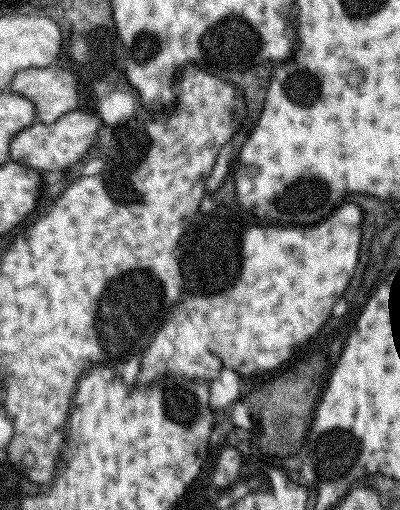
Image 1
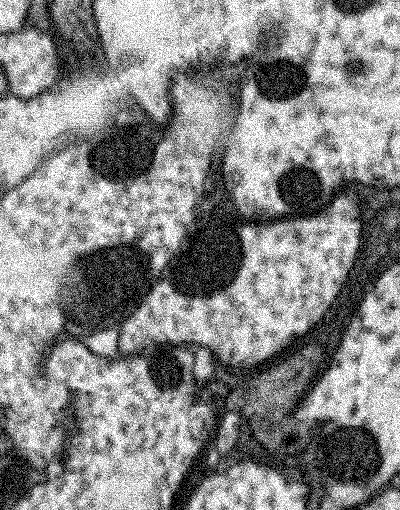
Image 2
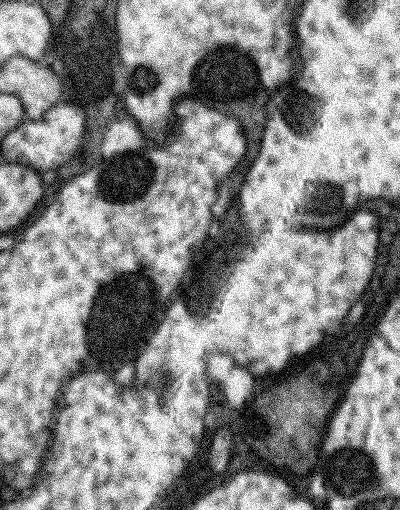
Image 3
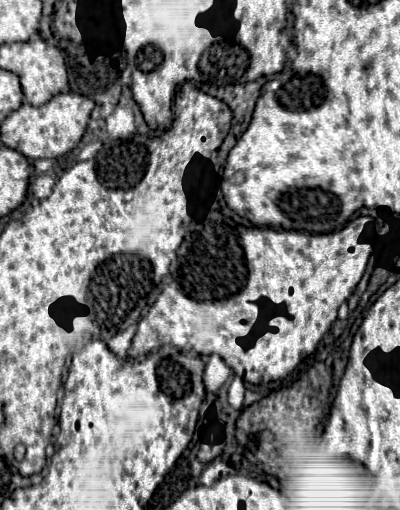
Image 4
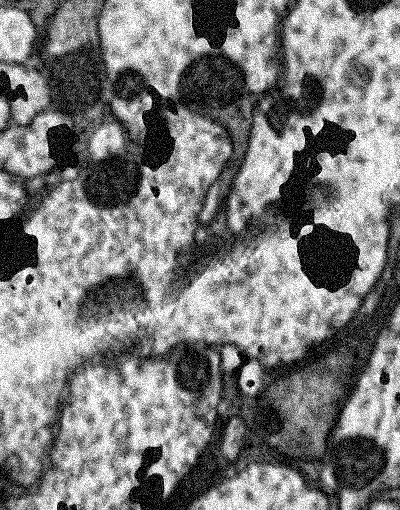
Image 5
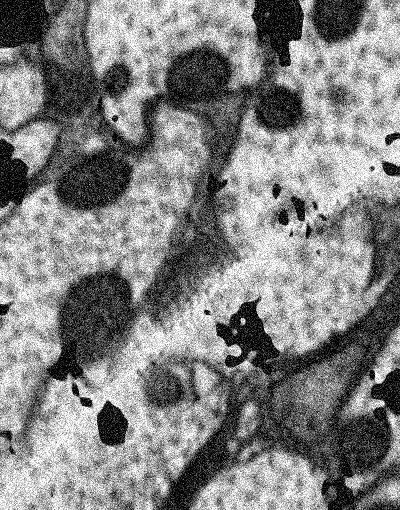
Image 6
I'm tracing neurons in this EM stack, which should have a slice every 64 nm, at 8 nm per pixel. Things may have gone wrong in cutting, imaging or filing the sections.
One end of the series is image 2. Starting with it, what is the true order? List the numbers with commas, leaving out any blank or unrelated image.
2, 6, 4, 1, 5, 3

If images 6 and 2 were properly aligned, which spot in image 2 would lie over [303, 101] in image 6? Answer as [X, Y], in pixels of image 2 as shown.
[312, 74]

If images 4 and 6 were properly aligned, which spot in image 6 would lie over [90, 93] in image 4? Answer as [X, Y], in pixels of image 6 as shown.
[62, 118]

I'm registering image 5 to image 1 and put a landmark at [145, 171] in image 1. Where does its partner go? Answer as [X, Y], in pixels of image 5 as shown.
[137, 201]

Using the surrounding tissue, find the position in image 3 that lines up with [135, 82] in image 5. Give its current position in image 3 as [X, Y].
[147, 75]

